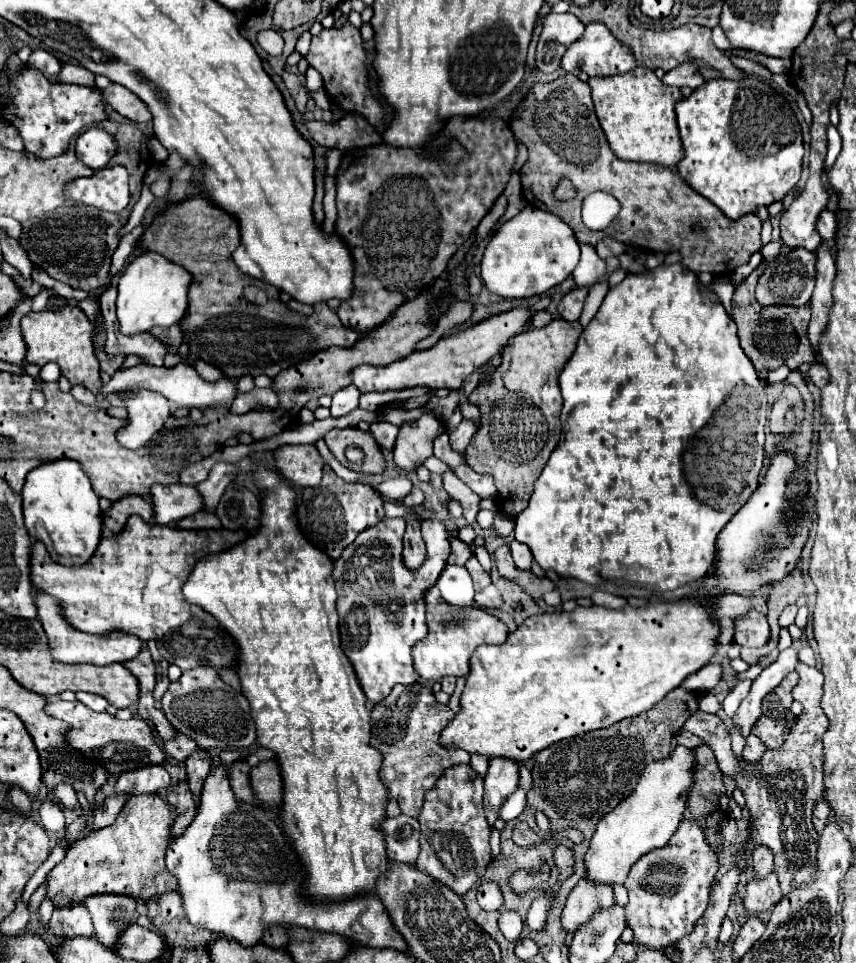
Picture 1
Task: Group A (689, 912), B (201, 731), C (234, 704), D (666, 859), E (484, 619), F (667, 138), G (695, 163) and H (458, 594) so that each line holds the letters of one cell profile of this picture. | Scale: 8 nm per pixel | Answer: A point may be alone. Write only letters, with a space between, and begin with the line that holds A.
A D
B C
E
F
G
H

